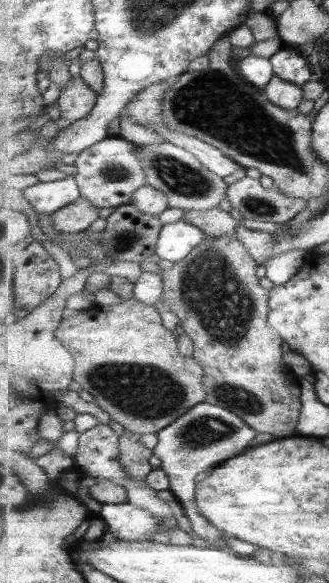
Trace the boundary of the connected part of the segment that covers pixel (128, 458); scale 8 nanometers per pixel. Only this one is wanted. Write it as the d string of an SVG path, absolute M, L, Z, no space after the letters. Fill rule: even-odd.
M126 431L120 436L121 462L128 475L135 482L145 482L153 470L150 450L141 442L141 435L133 431Z

